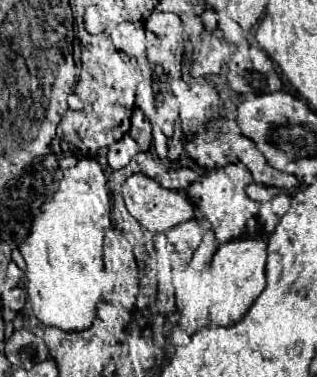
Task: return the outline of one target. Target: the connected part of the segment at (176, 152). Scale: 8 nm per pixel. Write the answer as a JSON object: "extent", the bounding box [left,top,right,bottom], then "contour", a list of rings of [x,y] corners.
{"extent":[169,137,185,161],"contour":[[[171,137],[169,139],[169,161],[179,161],[179,159],[183,159],[183,155],[185,155],[183,141],[181,139],[177,141],[177,137]]]}

